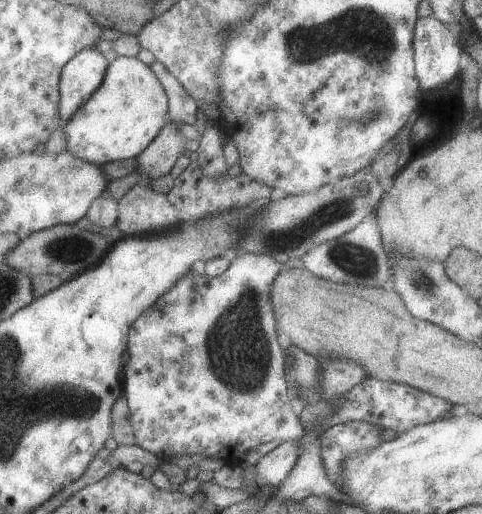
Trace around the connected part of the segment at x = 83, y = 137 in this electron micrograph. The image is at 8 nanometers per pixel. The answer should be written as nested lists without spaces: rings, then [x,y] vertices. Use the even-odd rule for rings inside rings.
[[[118,56],[103,85],[74,118],[62,126],[66,151],[79,159],[105,165],[139,157],[170,122],[169,96],[155,70],[138,57]]]

